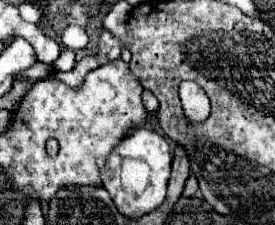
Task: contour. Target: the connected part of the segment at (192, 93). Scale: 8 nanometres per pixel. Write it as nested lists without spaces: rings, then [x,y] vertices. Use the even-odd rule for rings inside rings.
[[[184,81],[180,85],[180,99],[190,123],[200,123],[210,115],[208,95],[194,81]]]

